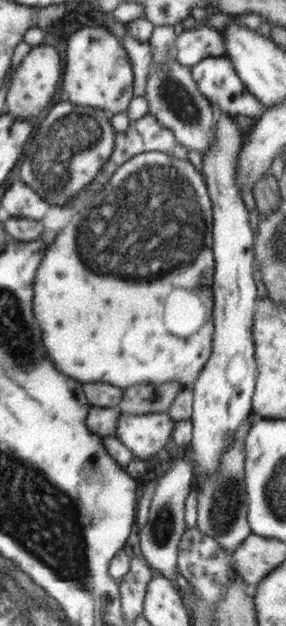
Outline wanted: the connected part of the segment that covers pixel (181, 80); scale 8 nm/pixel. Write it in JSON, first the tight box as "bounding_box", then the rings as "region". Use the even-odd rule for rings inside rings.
{"bounding_box":[143,59,217,155],"region":[[[175,59],[167,62],[163,68],[157,68],[157,65],[161,64],[149,62],[149,70],[147,70],[147,82],[143,94],[147,99],[147,113],[157,118],[161,126],[171,130],[181,146],[195,150],[200,155],[207,152],[217,136],[211,102],[197,89],[196,81],[187,67],[181,66]]]}

